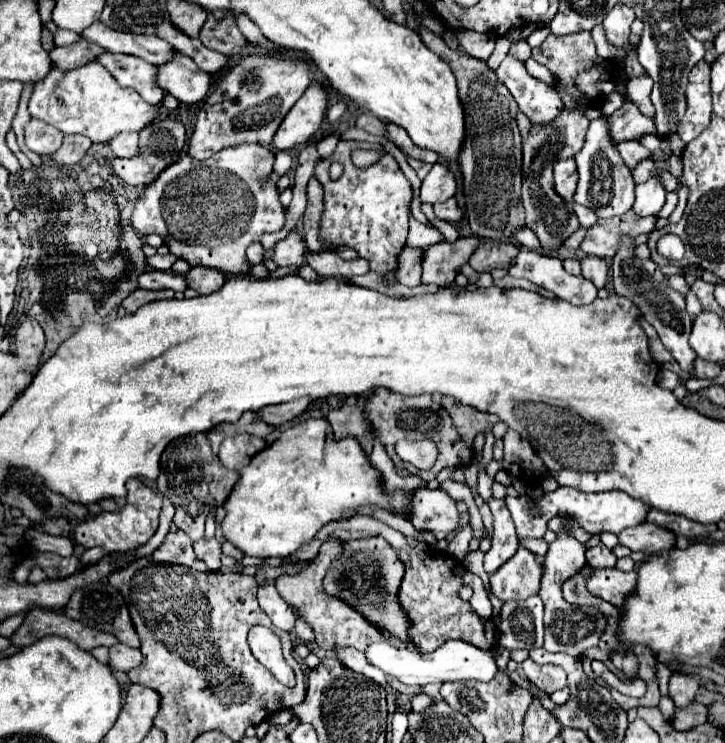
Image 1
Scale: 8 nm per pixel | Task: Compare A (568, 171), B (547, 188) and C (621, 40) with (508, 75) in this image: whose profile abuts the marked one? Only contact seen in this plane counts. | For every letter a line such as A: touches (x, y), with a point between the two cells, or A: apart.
A: apart
B: touches (549, 122)
C: apart

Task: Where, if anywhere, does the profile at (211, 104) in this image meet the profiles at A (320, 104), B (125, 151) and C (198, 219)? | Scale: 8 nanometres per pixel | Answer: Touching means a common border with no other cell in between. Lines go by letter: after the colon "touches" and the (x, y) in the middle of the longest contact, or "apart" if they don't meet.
A: touches (288, 113)
B: apart
C: touches (225, 148)

